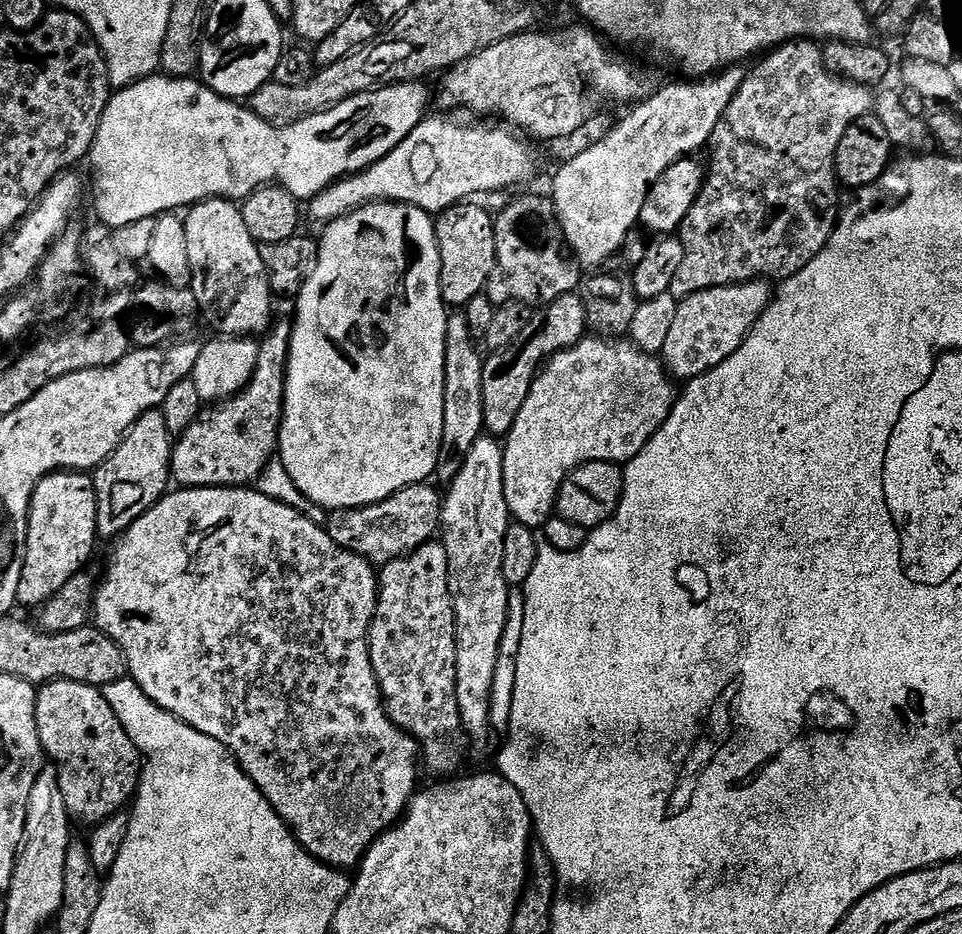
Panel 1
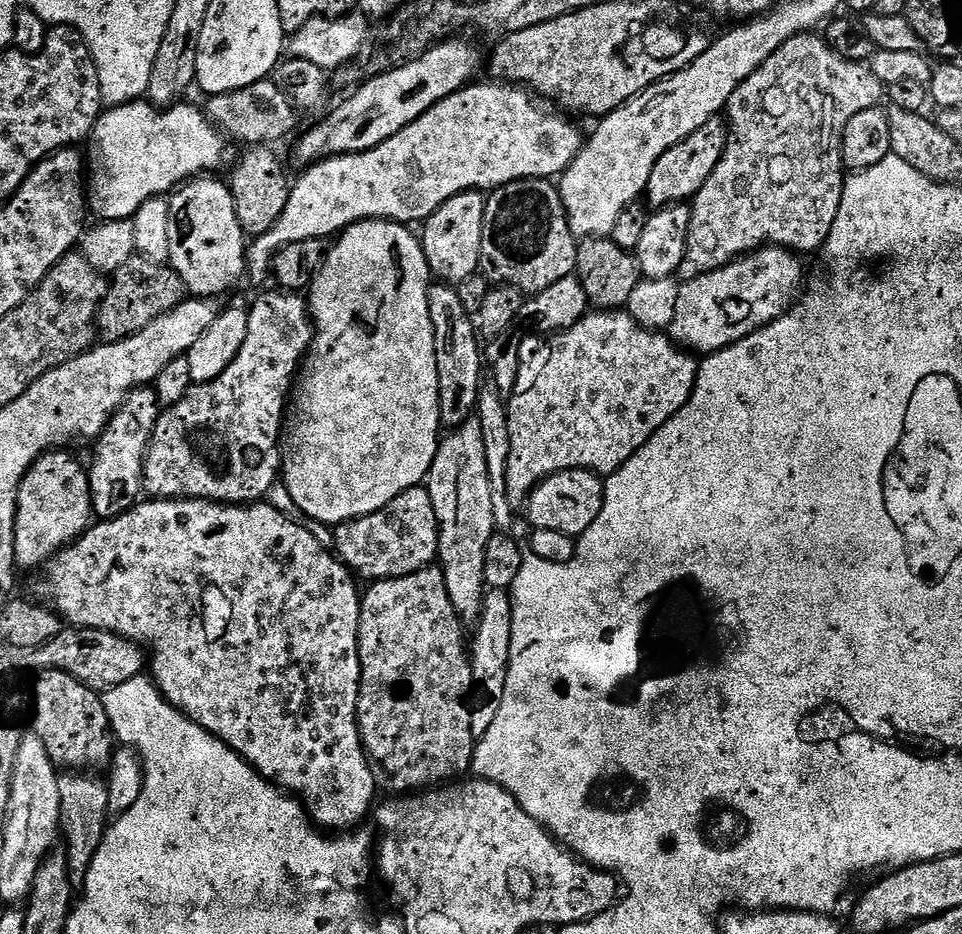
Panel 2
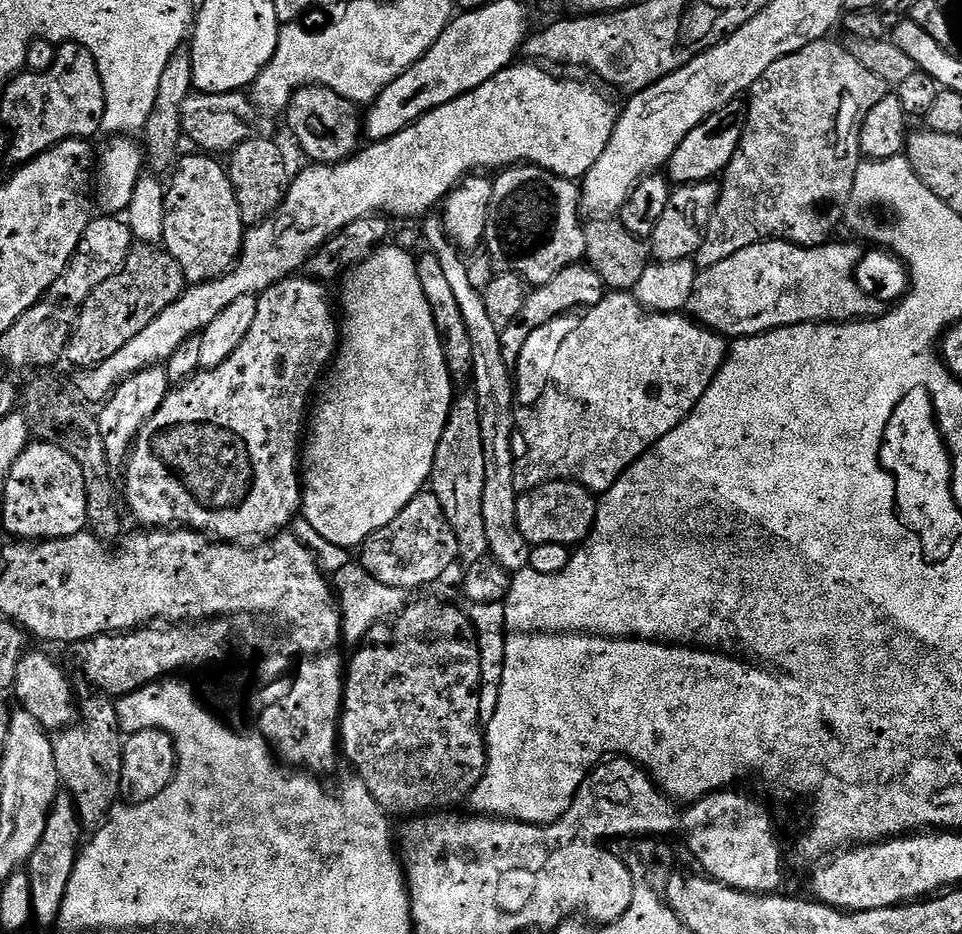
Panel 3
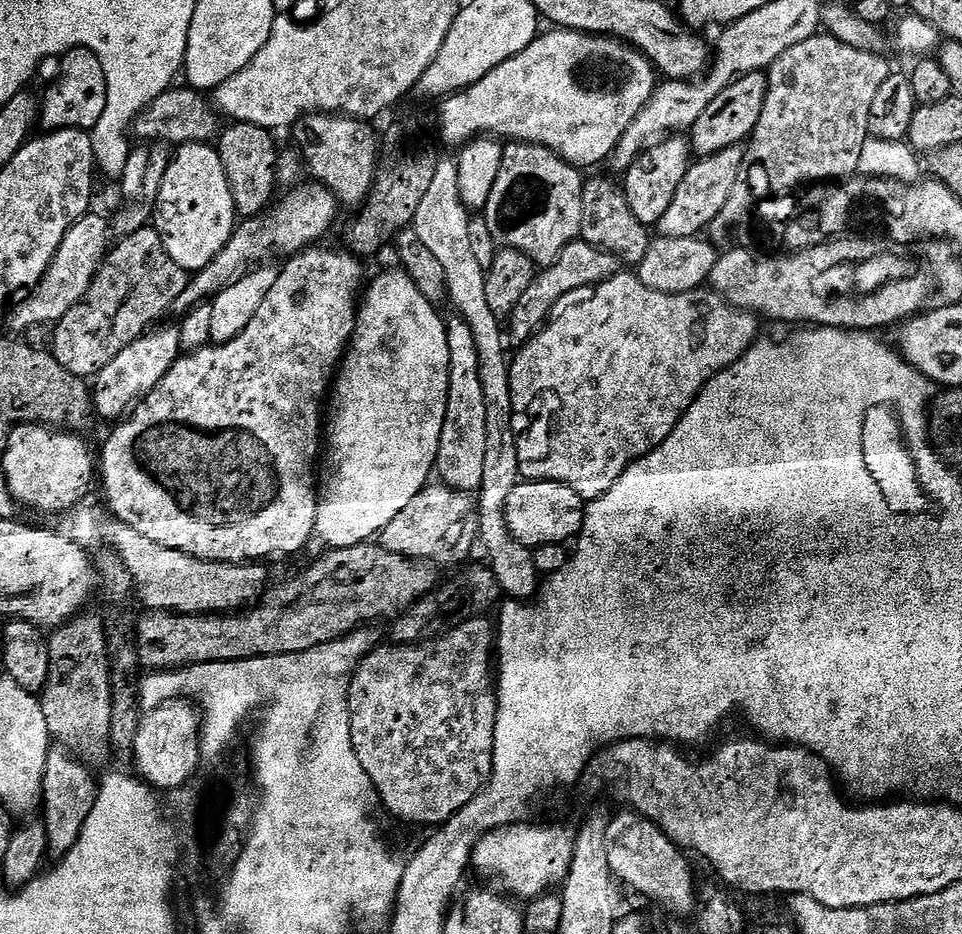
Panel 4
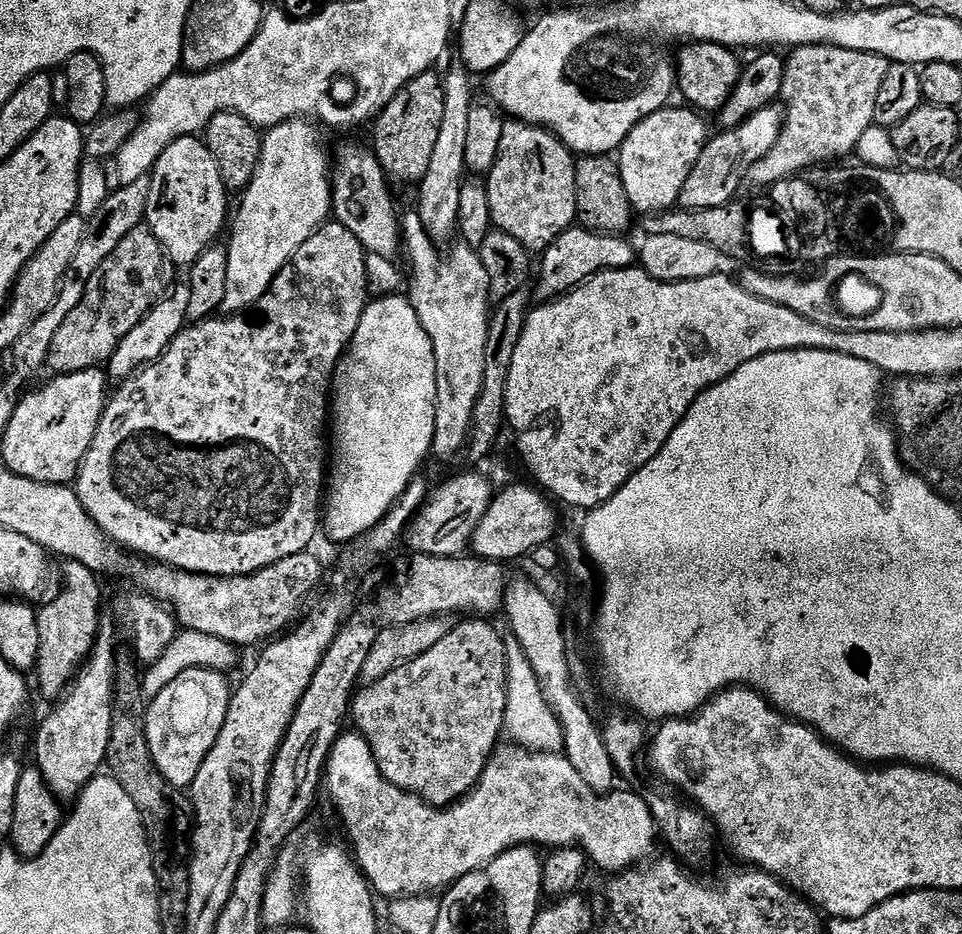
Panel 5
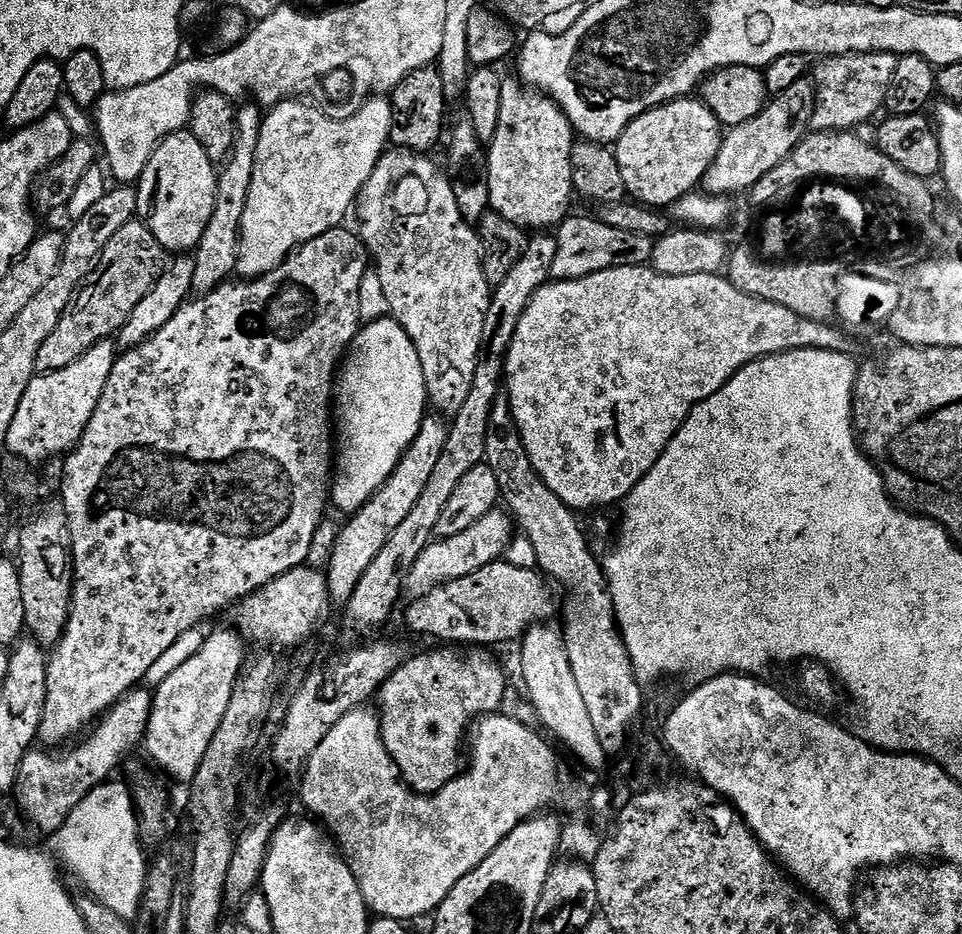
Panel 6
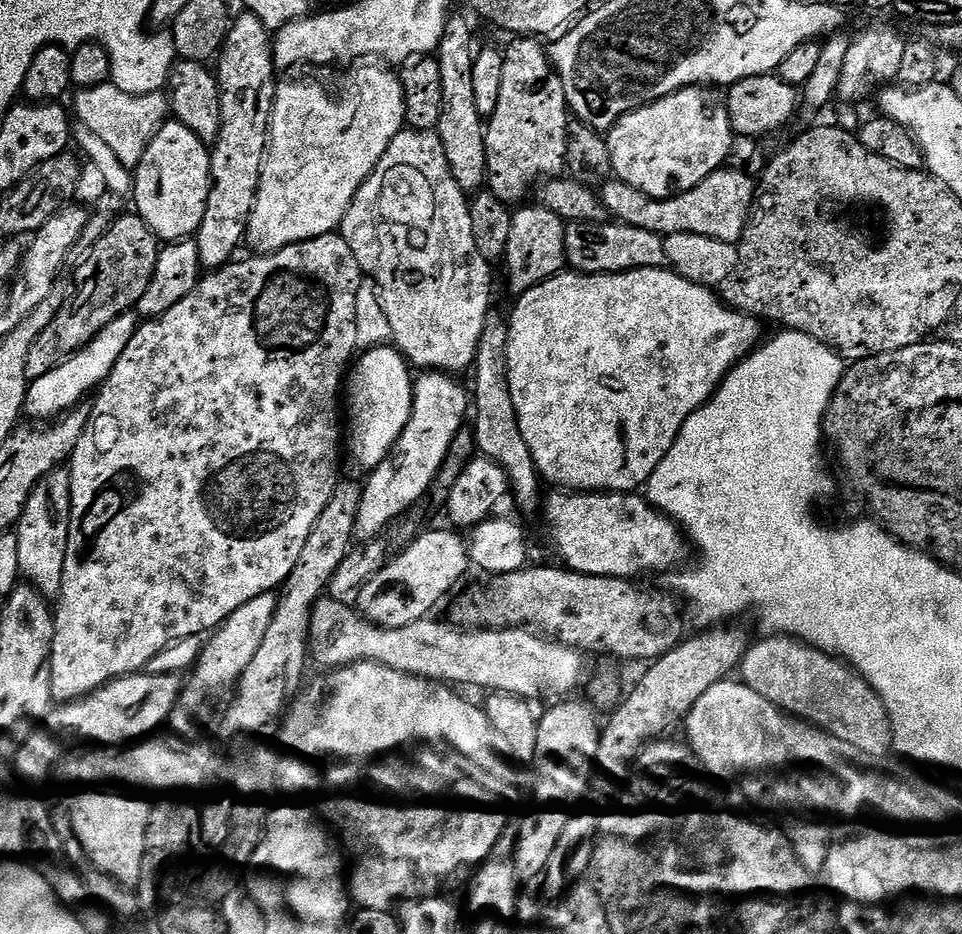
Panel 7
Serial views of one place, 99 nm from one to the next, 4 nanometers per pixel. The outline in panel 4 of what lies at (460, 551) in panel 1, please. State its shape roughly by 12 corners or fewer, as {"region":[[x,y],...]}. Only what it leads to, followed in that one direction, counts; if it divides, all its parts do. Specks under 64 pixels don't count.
{"region":[[447,321],[450,370],[435,475],[479,493],[486,397],[474,336]]}

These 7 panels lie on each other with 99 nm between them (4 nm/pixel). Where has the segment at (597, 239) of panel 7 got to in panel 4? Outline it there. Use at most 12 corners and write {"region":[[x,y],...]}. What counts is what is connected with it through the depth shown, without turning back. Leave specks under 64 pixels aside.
{"region":[[573,240],[537,271],[506,320],[523,348],[579,288],[621,271],[617,256]]}

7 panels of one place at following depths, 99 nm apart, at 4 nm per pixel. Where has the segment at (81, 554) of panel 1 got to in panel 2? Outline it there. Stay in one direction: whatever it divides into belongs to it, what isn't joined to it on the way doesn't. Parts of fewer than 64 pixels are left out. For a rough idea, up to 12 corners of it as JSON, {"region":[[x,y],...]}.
{"region":[[71,451],[32,463],[18,490],[17,569],[43,569],[94,520]]}

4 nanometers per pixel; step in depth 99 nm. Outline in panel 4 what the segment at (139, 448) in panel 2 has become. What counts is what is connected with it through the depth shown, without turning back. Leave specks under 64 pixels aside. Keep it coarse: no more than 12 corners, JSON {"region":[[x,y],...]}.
{"region":[[157,327],[94,377],[99,419],[123,420],[180,359],[180,329]]}

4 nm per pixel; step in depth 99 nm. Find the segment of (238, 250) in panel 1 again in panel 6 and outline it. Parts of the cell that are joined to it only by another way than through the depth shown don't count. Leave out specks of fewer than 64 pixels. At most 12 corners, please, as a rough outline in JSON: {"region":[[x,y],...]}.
{"region":[[191,131],[154,150],[136,214],[188,254],[214,214],[217,165]]}

